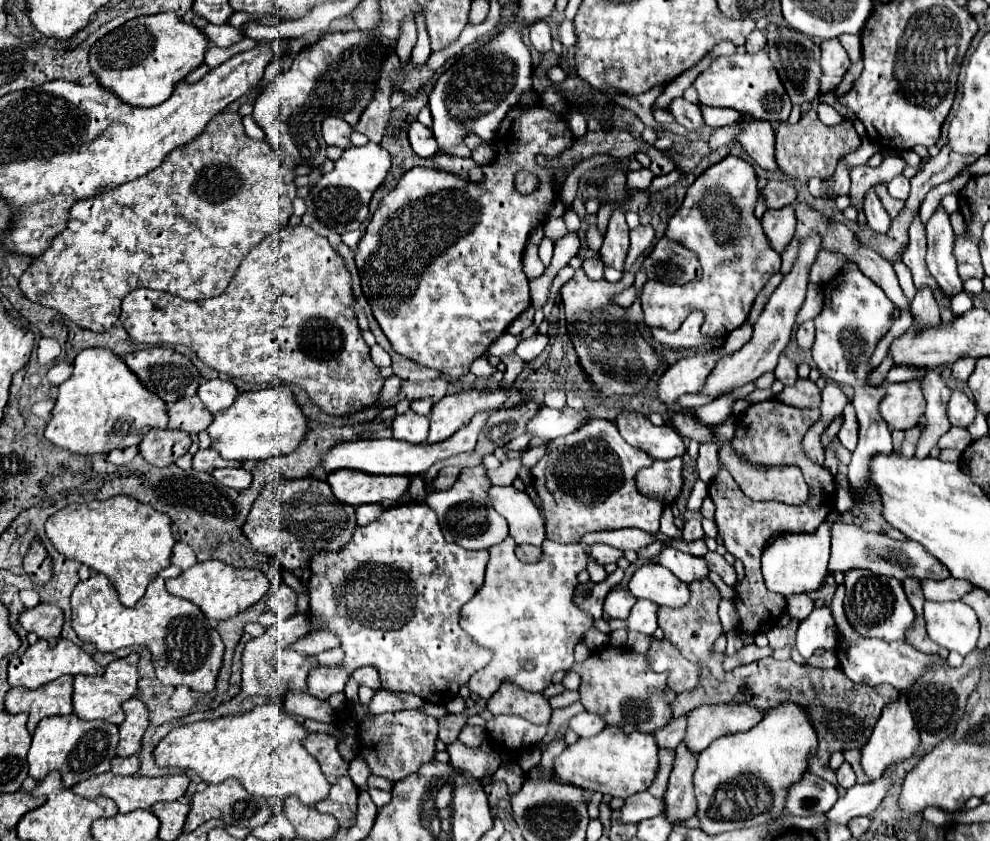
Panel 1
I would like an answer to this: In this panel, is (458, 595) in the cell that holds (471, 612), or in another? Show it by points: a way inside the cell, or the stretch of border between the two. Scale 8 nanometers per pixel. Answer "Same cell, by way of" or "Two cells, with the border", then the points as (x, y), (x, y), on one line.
Two cells, with the border (485, 650), (485, 647), (477, 646), (469, 638), (469, 635), (465, 634), (465, 631), (460, 627), (459, 620), (462, 607), (482, 588), (486, 567)

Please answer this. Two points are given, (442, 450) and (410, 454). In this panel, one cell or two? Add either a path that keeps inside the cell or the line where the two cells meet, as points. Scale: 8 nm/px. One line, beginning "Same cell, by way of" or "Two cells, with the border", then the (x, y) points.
Same cell, by way of (426, 457)

